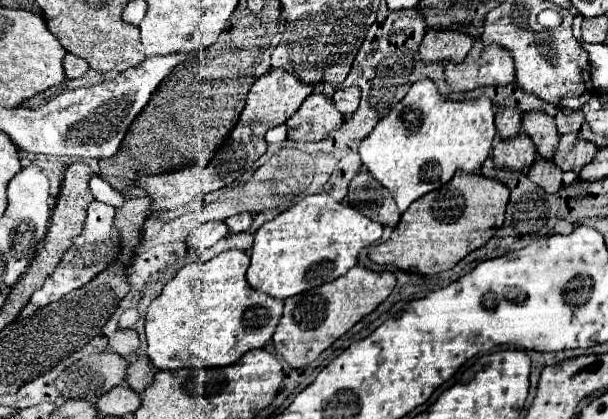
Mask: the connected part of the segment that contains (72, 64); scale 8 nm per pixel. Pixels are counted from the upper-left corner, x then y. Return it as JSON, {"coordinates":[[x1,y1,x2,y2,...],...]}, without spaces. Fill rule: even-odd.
{"coordinates":[[67,55,65,61,63,61,63,67,65,67,65,75,67,75,69,79,81,77,81,75,89,69,89,65,87,65,83,59,75,57,75,55]]}

